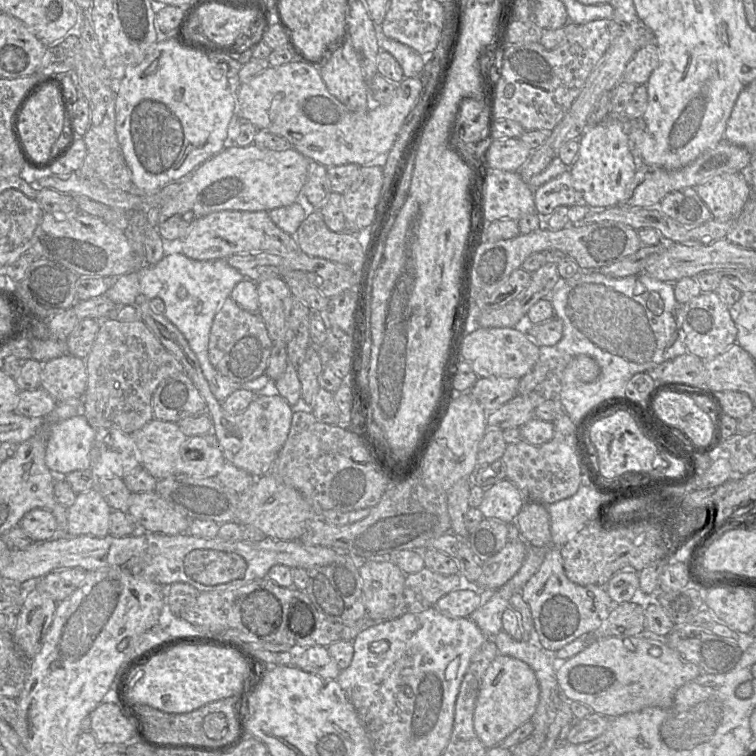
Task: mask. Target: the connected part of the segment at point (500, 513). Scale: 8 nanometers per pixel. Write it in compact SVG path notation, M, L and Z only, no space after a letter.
M503 479L485 488L483 500L478 509L484 518L512 523L524 504L525 499L519 489L508 479Z

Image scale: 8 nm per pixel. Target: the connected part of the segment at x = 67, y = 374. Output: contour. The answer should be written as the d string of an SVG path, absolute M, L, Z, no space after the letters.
M69 353L42 364L41 388L57 402L83 398L87 382L85 360Z

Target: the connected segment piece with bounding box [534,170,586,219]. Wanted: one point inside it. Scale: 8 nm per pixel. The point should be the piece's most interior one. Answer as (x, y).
(559, 191)

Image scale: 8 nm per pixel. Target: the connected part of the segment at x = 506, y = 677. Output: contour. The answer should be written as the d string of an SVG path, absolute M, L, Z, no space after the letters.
M499 654L485 671L476 699L474 730L488 749L500 744L518 727L534 715L540 696L538 680L532 668L525 662Z

